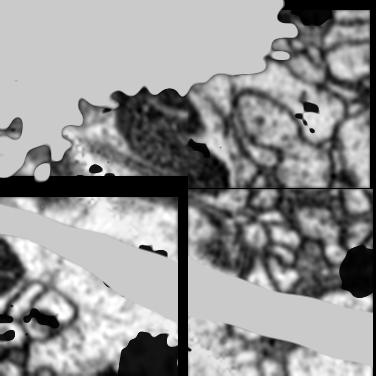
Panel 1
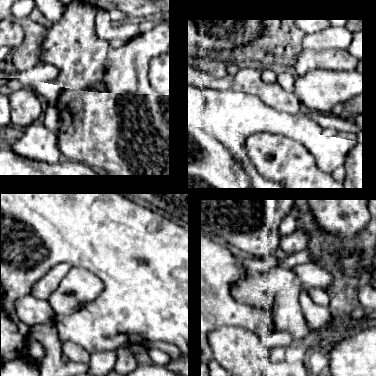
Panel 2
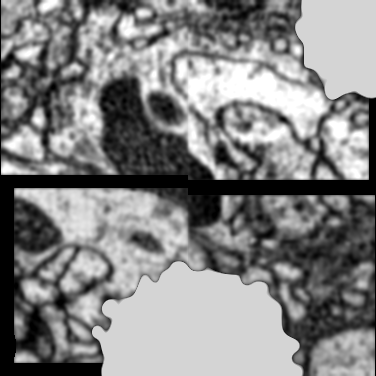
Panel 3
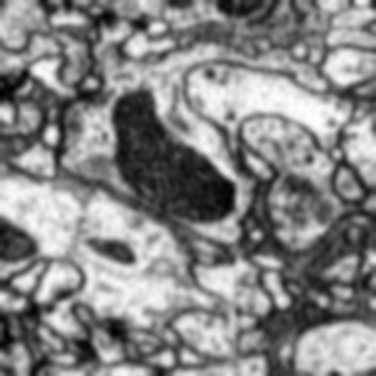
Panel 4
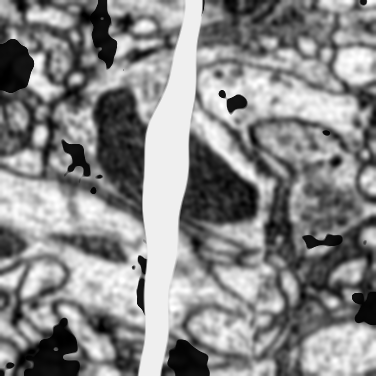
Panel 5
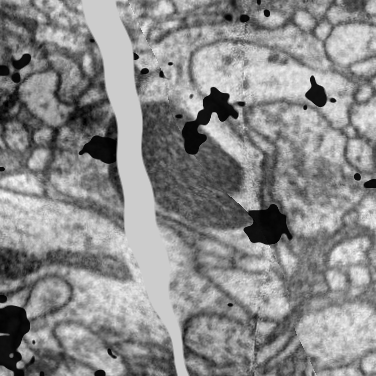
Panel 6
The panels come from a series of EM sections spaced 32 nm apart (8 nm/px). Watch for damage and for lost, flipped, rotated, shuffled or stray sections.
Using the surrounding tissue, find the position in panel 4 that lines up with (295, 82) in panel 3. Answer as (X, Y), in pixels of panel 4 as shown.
(316, 92)

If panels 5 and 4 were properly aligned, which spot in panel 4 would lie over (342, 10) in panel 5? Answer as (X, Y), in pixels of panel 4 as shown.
(332, 9)

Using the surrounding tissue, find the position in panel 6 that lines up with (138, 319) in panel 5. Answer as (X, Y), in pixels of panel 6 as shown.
(151, 336)

